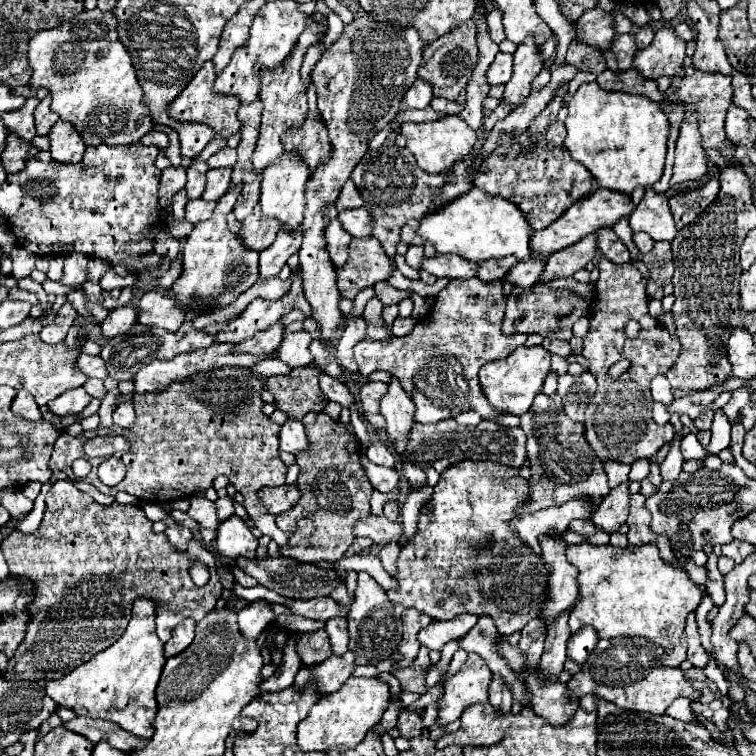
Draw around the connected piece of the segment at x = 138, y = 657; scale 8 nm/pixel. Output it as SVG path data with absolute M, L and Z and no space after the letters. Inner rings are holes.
M136 599L124 635L108 649L94 655L88 663L76 667L72 673L56 681L46 681L46 693L58 705L74 709L76 715L108 719L118 723L128 733L150 739L152 721L156 715L154 691L162 667L166 663L164 645L156 635L154 617L156 617L156 605L148 599Z

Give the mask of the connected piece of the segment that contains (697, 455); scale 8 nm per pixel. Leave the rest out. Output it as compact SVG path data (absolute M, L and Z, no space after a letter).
M690 433L690 435L686 435L686 437L682 439L680 451L682 451L682 455L684 455L686 461L688 461L688 459L706 459L706 457L708 457L706 451L704 451L704 447L698 443L698 439L696 439L694 433Z

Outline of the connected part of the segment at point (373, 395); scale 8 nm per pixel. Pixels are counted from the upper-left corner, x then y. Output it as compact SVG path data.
M370 381L366 385L362 385L360 389L360 401L362 401L362 409L364 409L364 417L368 423L372 423L376 429L384 429L386 421L380 415L380 399L386 393L386 383L378 383L378 381Z

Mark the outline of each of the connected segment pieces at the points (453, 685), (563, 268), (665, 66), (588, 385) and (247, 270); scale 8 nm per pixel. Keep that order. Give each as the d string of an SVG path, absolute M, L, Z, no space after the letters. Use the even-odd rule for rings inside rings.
M468 653L468 659L460 671L448 677L444 683L444 697L438 703L436 723L450 725L462 715L466 707L484 703L488 699L490 679L492 673L484 659L476 653Z
M586 235L586 239L580 239L578 243L556 251L550 255L546 269L542 273L542 281L546 279L558 279L558 277L572 277L578 269L584 269L596 255L598 243L596 235Z
M662 27L656 31L650 47L642 49L634 57L634 67L648 79L658 79L660 75L674 77L684 65L686 41L674 33L674 27Z
M590 371L582 375L562 375L558 379L558 393L564 403L564 411L574 421L584 421L584 411L596 391L596 379Z
M240 185L226 191L226 195L218 199L214 215L208 221L194 225L192 233L188 235L184 243L184 253L182 253L184 271L180 279L172 285L172 291L176 293L176 299L182 301L190 309L192 309L194 299L200 299L200 301L208 299L212 309L224 307L232 303L248 287L252 287L260 277L258 275L258 253L250 251L250 247L246 247L242 239L238 239L238 235L232 233L226 225L226 215L234 209L238 191L240 191Z

